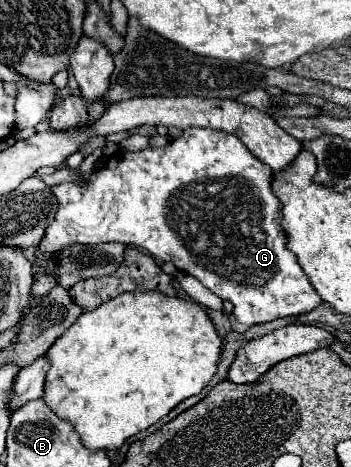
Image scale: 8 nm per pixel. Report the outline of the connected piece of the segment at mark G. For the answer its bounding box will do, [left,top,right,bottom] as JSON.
[27,127,321,325]

